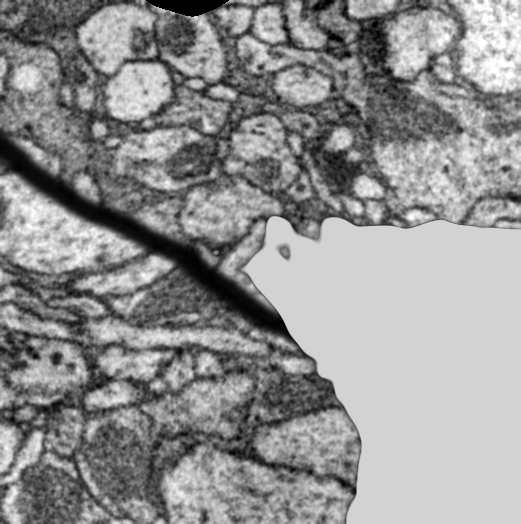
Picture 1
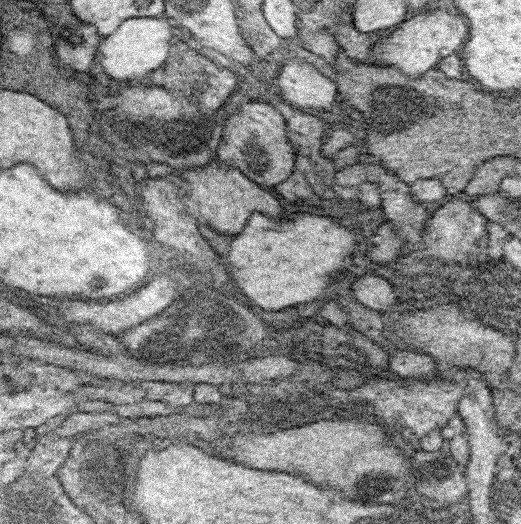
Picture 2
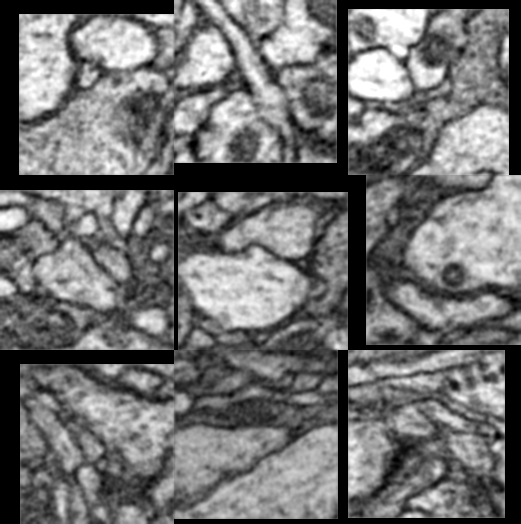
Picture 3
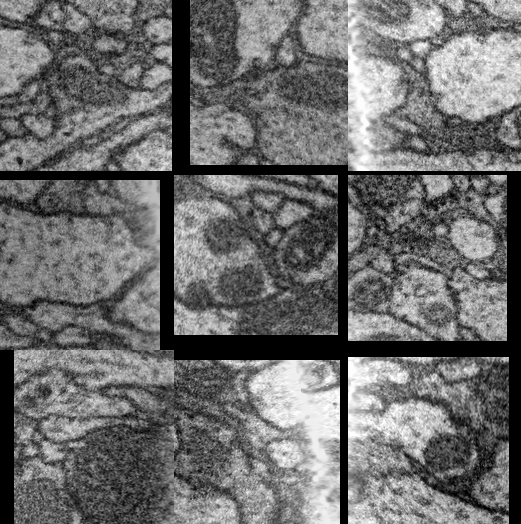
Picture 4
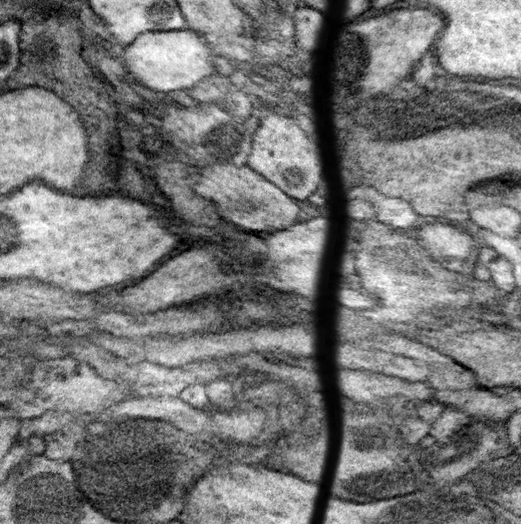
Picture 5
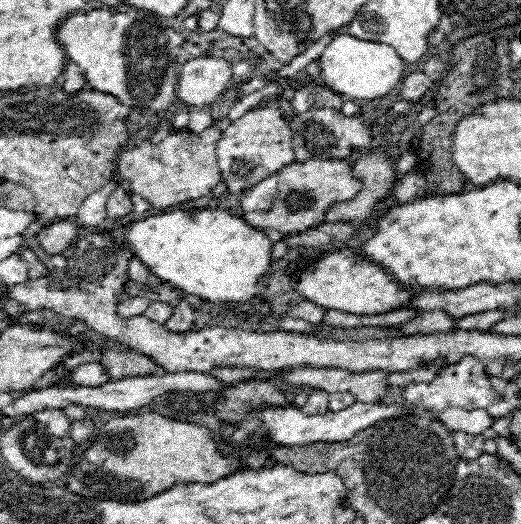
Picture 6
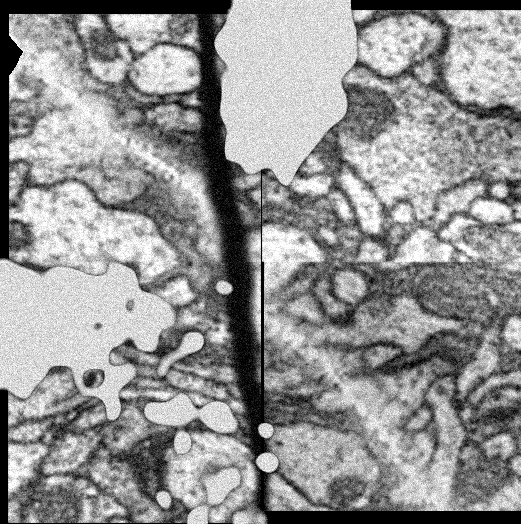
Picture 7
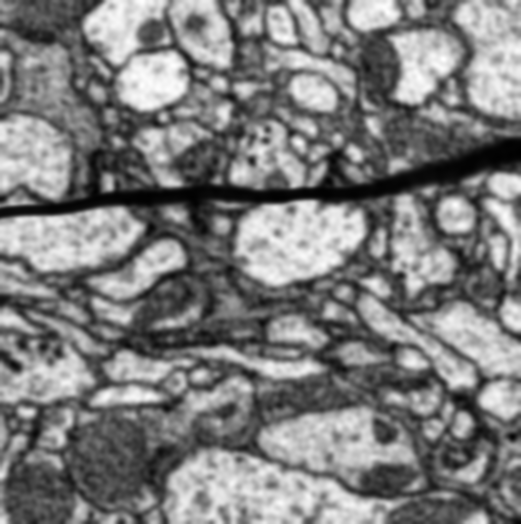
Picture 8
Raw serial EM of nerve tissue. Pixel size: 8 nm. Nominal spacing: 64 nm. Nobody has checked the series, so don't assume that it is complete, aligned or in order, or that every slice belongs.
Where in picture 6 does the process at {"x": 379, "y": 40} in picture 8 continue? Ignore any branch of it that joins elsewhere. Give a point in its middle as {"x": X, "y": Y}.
{"x": 132, "y": 56}

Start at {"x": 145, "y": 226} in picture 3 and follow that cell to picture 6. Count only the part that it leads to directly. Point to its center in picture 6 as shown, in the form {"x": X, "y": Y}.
{"x": 118, "y": 205}

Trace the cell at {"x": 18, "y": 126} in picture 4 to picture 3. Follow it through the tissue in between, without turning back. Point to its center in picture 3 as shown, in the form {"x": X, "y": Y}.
{"x": 199, "y": 339}

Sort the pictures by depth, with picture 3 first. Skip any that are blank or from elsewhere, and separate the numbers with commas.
3, 7, 2, 1, 8, 5, 6, 4

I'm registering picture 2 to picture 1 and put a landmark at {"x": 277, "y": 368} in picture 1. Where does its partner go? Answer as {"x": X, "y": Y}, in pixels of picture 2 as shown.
{"x": 268, "y": 393}

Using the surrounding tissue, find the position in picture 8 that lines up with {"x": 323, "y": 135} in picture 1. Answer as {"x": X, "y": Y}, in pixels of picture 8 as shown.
{"x": 331, "y": 148}

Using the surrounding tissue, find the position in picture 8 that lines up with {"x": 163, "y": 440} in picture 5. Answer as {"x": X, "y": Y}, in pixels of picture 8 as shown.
{"x": 146, "y": 427}

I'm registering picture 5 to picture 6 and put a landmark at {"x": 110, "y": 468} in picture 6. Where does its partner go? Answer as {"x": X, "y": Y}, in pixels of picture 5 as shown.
{"x": 384, "y": 466}

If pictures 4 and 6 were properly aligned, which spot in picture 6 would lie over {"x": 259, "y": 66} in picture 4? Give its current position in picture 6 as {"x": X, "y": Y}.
{"x": 100, "y": 96}

